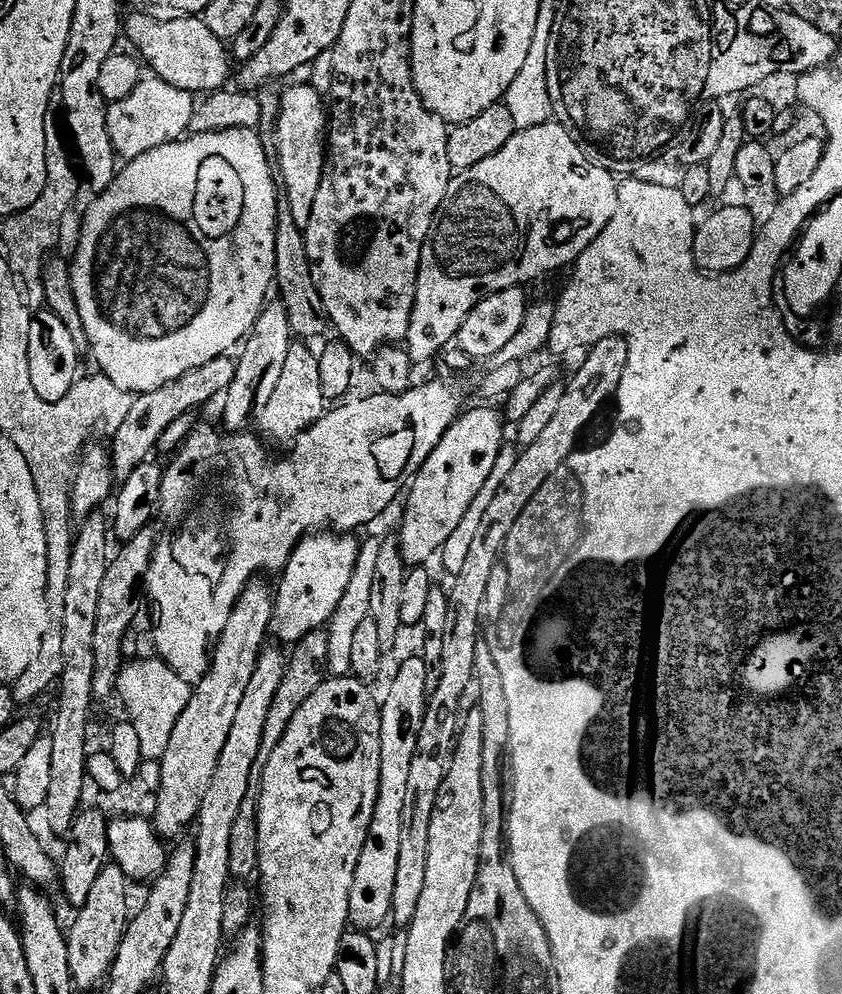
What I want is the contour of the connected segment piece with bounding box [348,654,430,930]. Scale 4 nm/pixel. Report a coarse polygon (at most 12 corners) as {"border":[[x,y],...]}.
{"border":[[423,655],[380,706],[384,796],[350,890],[351,923],[392,915],[402,806],[430,695]]}

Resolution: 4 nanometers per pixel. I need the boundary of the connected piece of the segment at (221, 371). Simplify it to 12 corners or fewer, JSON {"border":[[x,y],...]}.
{"border":[[214,358],[141,392],[111,433],[112,474],[123,482],[172,422],[223,397],[236,360]]}

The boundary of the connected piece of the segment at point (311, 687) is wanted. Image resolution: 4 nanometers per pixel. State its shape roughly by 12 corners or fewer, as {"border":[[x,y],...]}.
{"border":[[327,631],[306,634],[284,665],[257,770],[270,762],[302,702],[330,676]]}

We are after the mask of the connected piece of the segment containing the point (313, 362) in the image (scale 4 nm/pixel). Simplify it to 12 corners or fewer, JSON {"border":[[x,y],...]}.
{"border":[[292,343],[259,431],[295,441],[326,411],[320,357]]}

